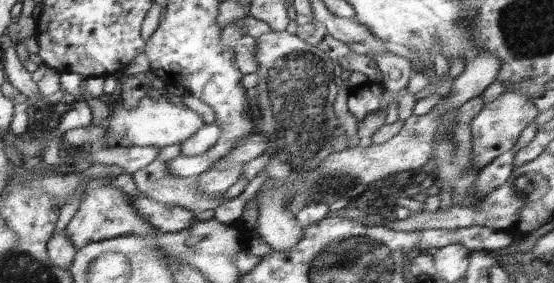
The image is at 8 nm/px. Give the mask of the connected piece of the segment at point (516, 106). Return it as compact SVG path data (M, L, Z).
M525 90L506 92L498 98L486 103L482 110L470 121L472 133L472 167L480 170L490 164L500 153L510 150L520 138L520 132L531 123L534 123L538 108L532 99L526 97Z

